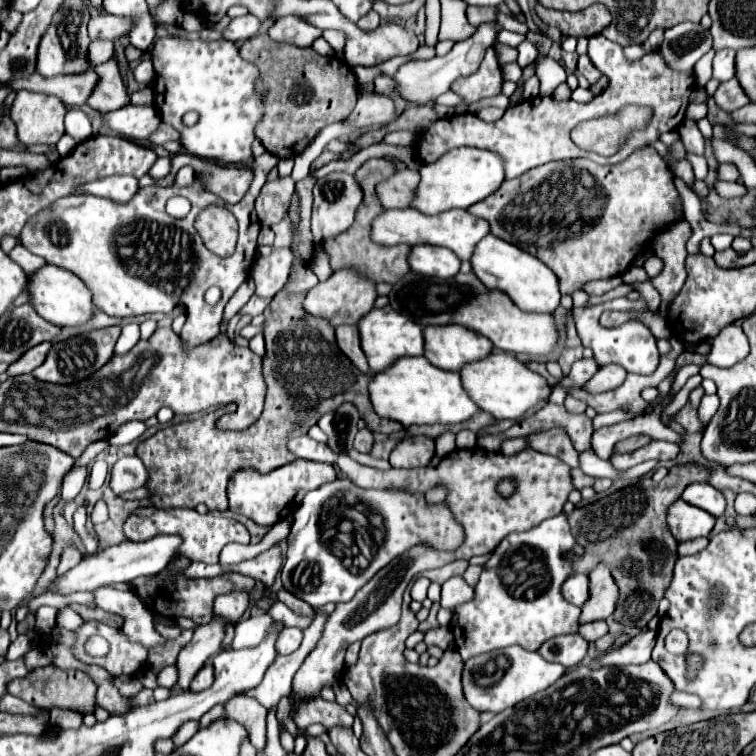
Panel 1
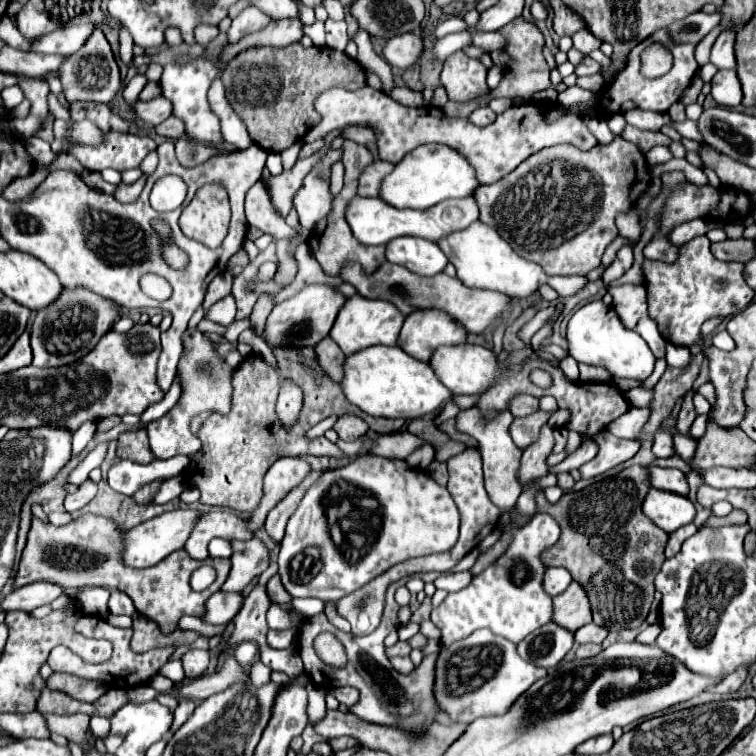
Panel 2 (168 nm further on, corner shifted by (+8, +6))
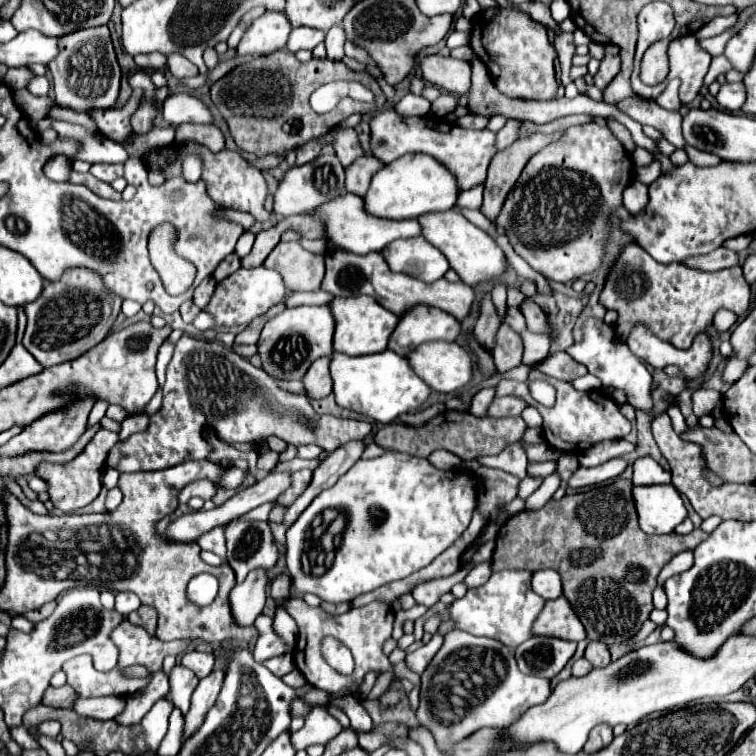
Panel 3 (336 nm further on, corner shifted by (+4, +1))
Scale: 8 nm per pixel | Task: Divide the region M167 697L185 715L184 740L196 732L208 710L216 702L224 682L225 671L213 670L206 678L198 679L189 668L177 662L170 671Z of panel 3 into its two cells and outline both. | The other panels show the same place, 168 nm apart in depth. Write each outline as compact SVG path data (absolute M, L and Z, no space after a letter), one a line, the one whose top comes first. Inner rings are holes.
M177 662L170 671L169 694L167 697L173 703L173 707L178 708L182 715L188 714L191 704L191 697L198 687L199 679L189 668Z
M213 670L206 678L199 679L198 687L191 697L188 714L185 715L184 740L196 732L208 710L216 702L224 682L225 671Z

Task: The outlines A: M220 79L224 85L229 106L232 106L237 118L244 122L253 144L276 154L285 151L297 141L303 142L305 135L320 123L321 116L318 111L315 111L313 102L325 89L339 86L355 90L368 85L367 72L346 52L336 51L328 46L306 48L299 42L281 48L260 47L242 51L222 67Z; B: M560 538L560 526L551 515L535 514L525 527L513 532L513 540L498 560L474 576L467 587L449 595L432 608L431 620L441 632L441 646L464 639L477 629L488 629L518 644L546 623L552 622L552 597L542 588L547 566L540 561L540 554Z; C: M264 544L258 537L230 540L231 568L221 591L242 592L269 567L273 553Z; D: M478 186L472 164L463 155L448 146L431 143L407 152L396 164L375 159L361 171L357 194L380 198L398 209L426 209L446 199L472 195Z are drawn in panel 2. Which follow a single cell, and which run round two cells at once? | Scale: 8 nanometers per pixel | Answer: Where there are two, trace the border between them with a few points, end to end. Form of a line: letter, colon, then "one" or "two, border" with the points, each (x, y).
A: one
B: one
C: one
D: two, border (394, 164), (392, 170), (383, 178), (379, 185), (377, 197)

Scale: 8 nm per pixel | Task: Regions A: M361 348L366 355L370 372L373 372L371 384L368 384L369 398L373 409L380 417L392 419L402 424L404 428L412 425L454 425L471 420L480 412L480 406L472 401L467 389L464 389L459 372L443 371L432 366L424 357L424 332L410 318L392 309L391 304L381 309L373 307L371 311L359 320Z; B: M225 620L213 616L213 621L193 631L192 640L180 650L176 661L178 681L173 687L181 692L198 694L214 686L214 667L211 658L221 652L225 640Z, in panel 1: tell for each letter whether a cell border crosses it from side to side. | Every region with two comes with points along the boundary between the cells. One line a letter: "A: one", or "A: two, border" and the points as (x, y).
A: two, border (422, 356), (405, 356), (385, 371), (373, 374)
B: two, border (210, 660), (193, 676), (189, 685), (189, 691)

